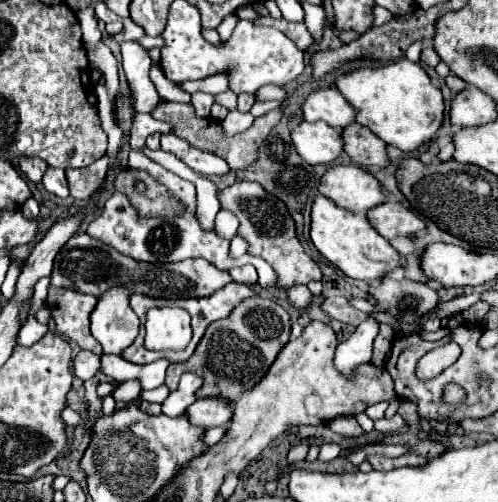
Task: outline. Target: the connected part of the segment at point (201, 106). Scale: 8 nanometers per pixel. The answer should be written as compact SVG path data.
M201 92L192 94L191 103L195 108L195 113L198 118L207 119L210 116L211 106L214 102L214 96L211 94Z

